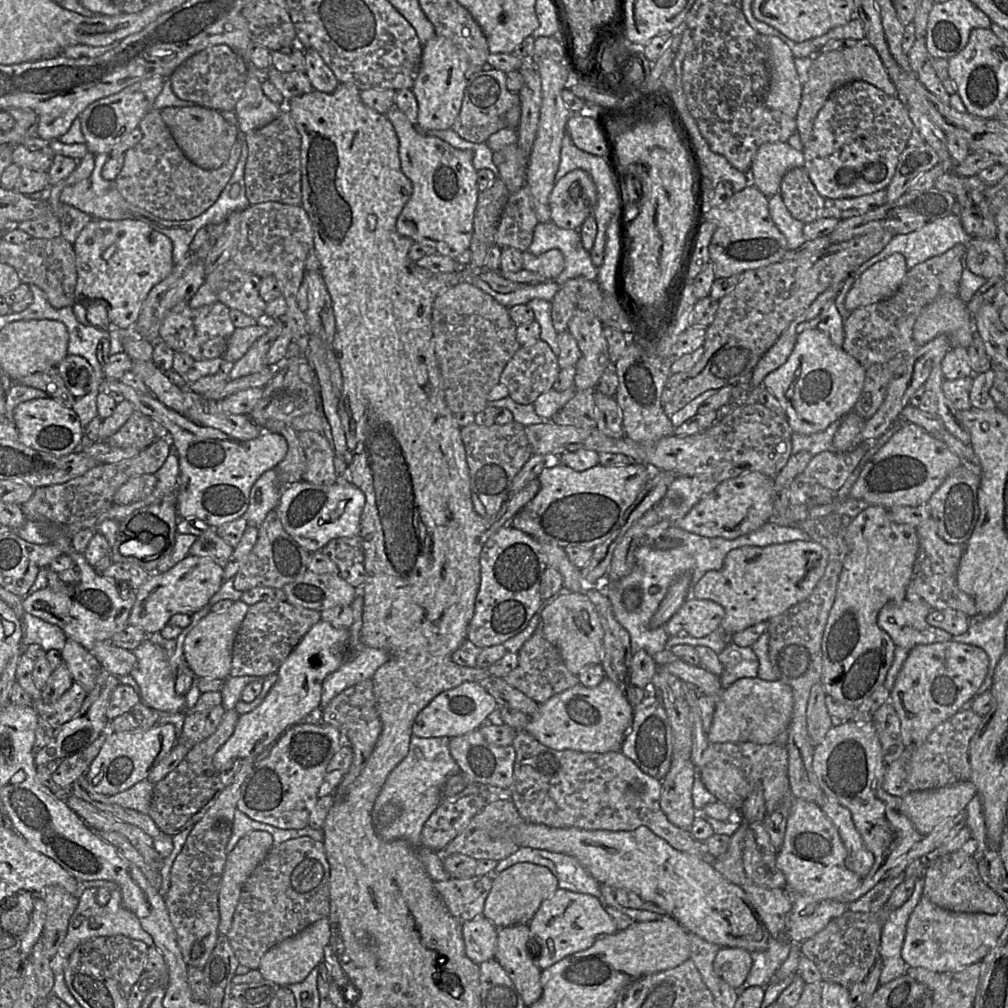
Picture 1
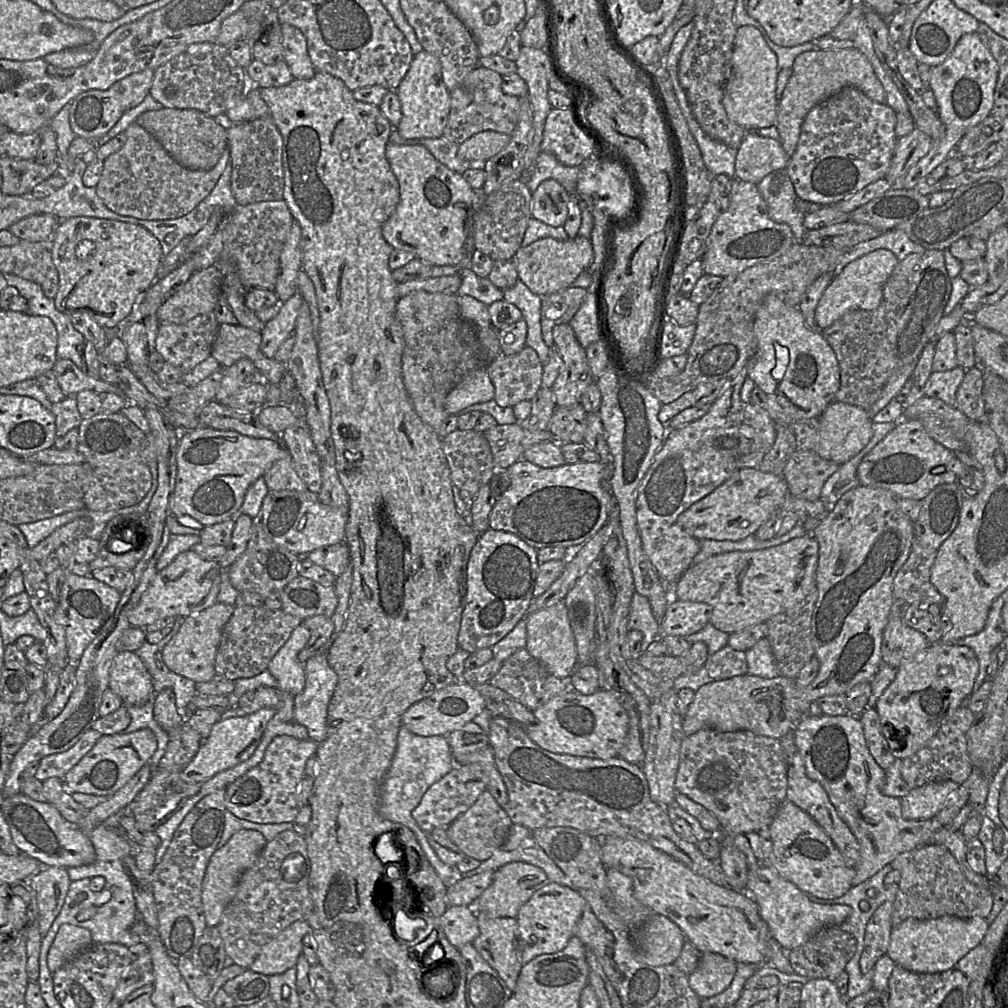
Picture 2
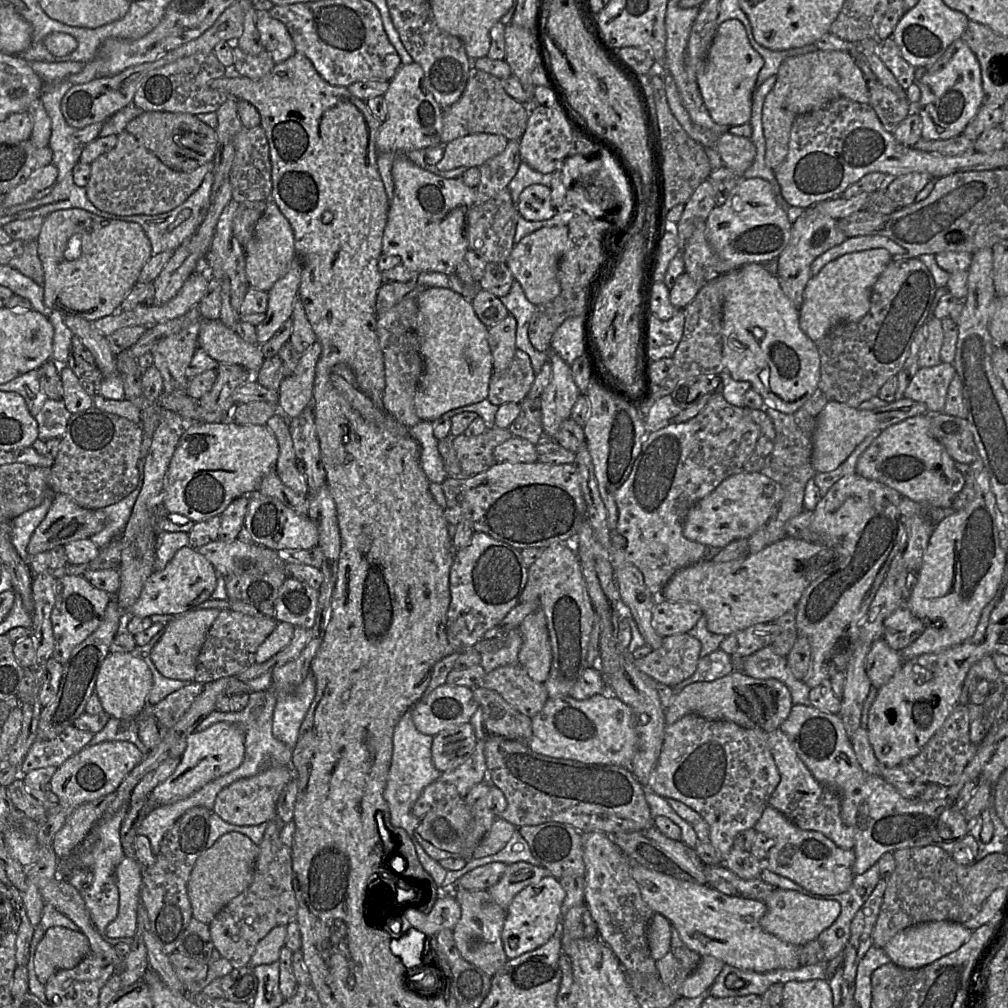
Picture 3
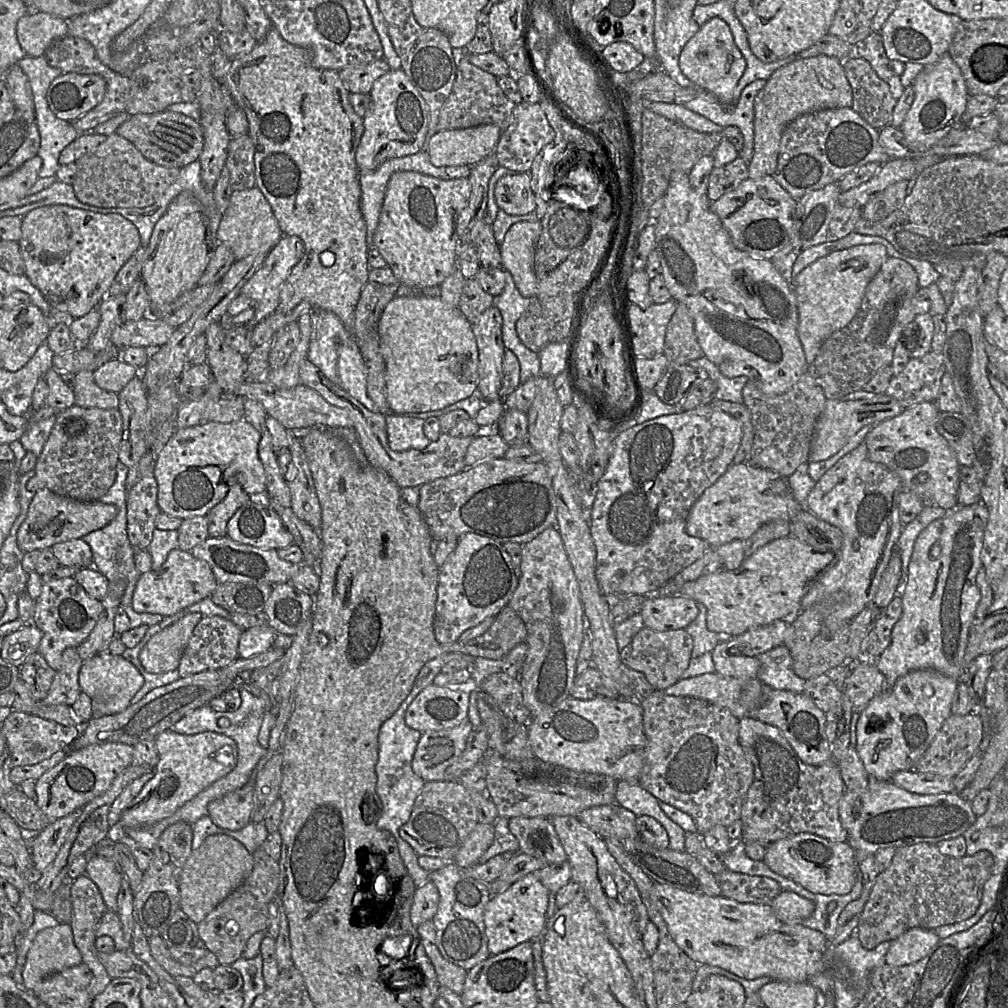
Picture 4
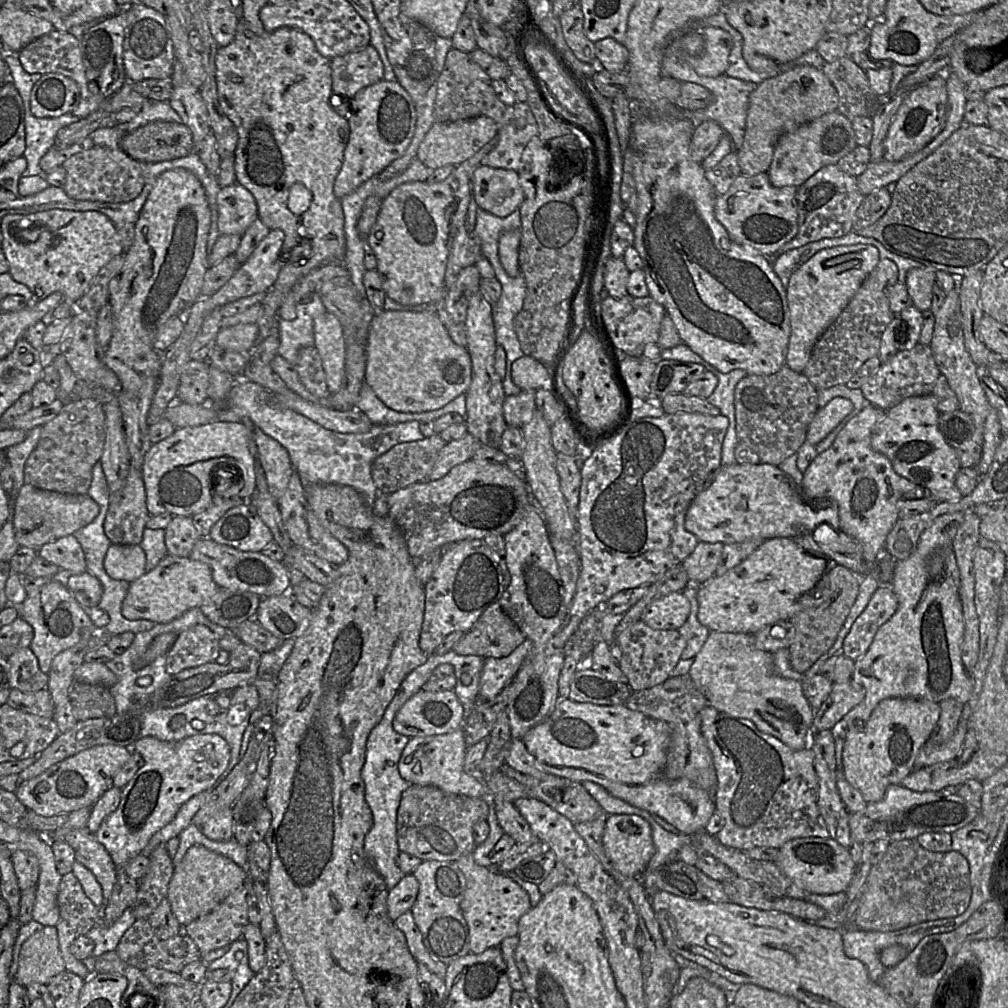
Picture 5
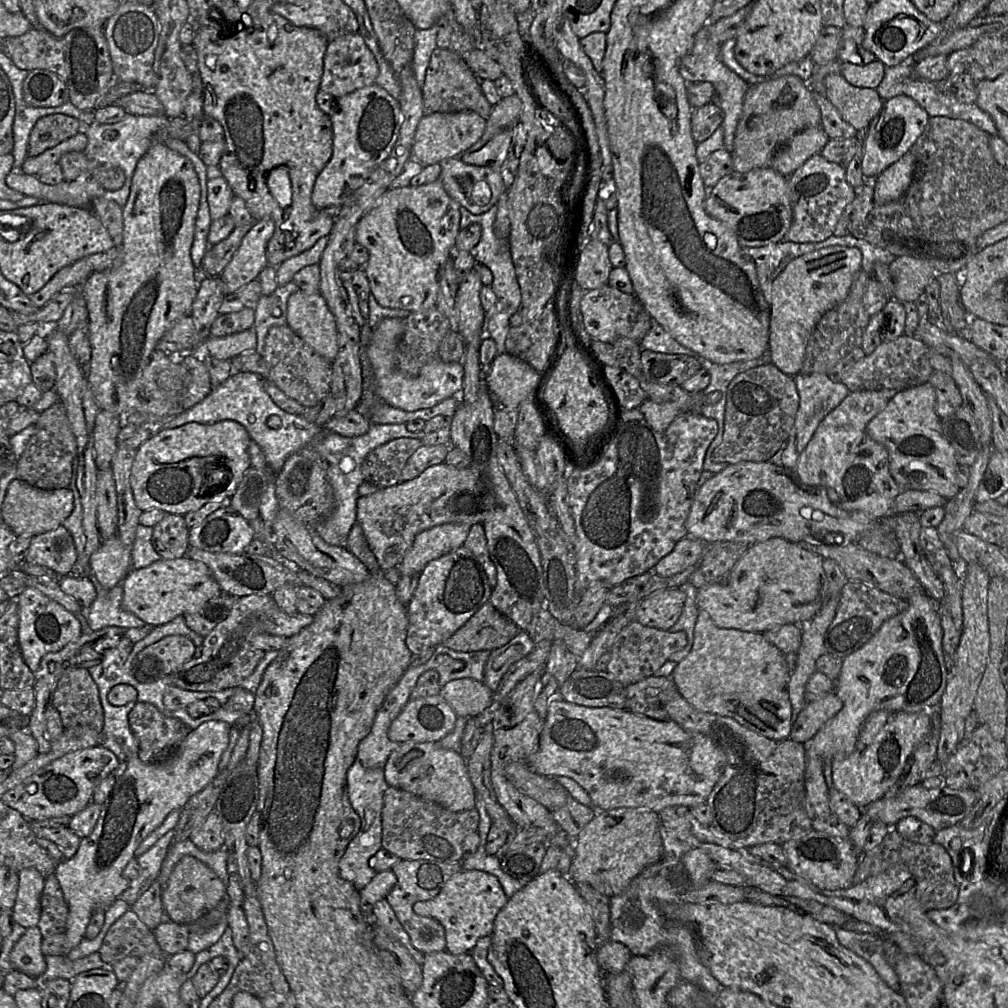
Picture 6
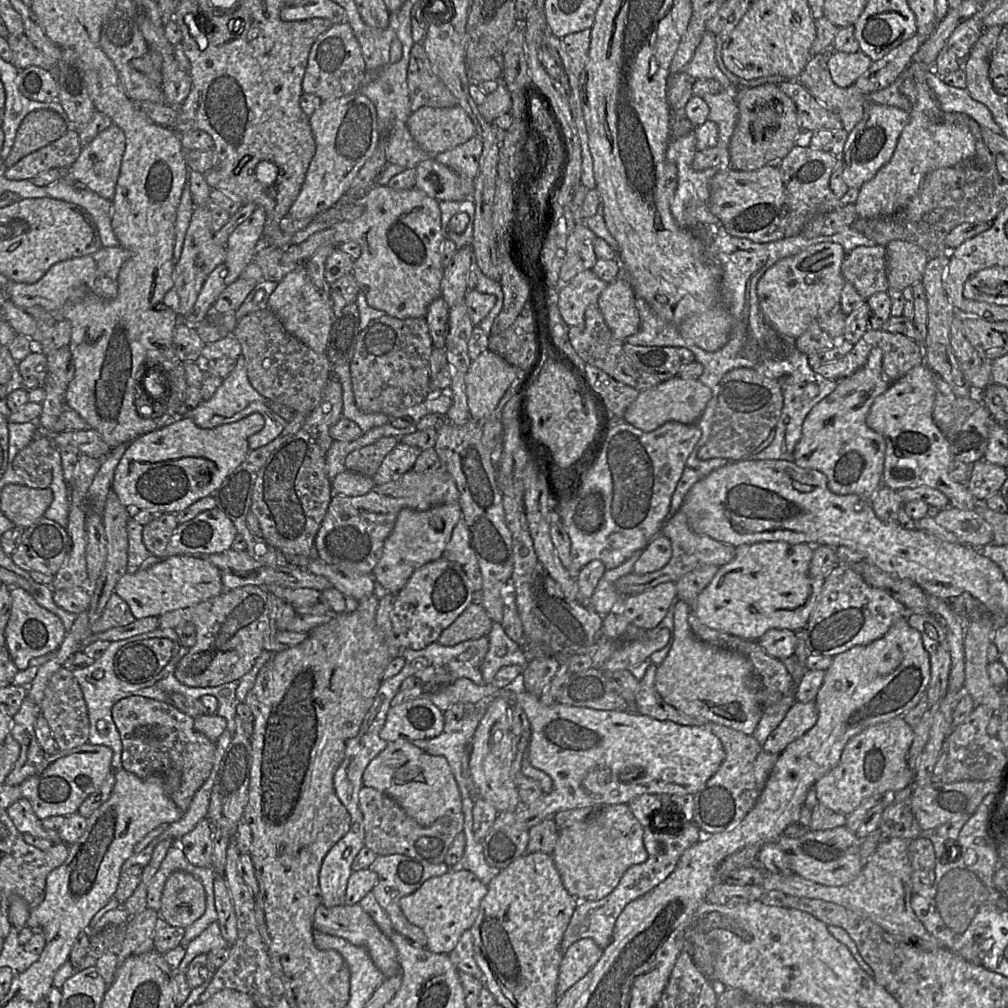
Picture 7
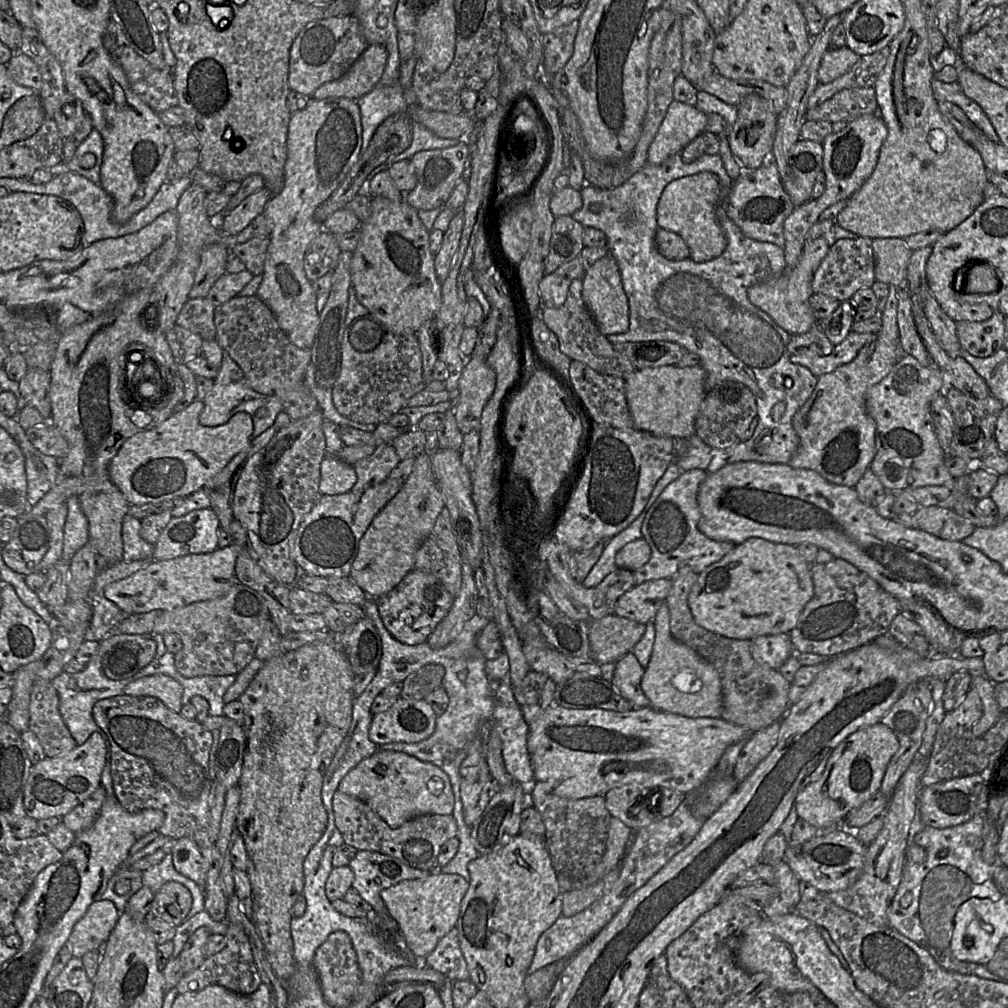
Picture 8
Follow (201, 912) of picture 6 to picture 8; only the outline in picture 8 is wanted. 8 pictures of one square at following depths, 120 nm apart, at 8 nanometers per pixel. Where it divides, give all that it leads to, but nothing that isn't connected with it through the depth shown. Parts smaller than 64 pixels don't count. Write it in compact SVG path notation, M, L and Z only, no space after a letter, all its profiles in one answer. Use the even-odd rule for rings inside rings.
M171 881L163 884L154 894L149 913L172 926L178 926L186 920L191 907L190 891L184 885Z

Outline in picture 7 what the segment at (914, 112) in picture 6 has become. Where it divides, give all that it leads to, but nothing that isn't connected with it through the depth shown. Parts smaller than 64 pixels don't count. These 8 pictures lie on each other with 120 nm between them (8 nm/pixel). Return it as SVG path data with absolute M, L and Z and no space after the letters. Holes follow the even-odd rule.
M867 103L862 119L848 132L843 152L842 177L849 189L860 188L891 159L899 136L909 122L909 112L898 107Z

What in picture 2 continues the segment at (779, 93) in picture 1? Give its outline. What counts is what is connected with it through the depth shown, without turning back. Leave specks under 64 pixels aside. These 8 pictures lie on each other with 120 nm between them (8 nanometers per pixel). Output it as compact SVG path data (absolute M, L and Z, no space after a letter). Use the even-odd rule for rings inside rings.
M750 25L738 27L734 39L731 73L722 99L729 119L746 130L775 126L778 107L776 82L779 72L777 56L761 31Z

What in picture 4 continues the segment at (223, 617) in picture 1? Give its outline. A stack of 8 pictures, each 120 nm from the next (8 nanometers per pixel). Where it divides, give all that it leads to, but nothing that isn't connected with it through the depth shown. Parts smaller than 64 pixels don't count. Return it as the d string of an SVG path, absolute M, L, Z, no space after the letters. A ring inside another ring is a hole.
M199 612L189 613L161 629L140 652L139 661L142 667L155 674L177 670L193 630L203 617Z

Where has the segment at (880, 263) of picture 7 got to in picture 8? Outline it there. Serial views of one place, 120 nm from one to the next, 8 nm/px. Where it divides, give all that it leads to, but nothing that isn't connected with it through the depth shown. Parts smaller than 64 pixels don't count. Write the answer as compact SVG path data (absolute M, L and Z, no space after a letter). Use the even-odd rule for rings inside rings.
M840 239L830 246L812 279L815 294L821 294L841 301L851 301L852 296L862 288L871 288L875 278L875 261L872 239Z

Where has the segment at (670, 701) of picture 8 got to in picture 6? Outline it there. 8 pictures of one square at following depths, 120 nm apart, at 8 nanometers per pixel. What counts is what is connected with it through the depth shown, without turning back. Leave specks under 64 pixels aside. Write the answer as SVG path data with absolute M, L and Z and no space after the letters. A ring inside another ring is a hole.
M704 611L698 612L690 652L676 664L670 675L677 691L697 710L733 718L746 728L773 740L788 739L791 732L793 721L788 695L789 677L784 654L769 643L762 633L718 628Z

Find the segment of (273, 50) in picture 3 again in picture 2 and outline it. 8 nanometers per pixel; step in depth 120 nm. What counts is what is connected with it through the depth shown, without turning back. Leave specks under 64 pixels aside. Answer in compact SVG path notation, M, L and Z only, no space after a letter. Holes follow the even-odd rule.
M279 23L284 62L289 66L297 79L311 79L317 70L307 50L307 42L303 33L296 27Z

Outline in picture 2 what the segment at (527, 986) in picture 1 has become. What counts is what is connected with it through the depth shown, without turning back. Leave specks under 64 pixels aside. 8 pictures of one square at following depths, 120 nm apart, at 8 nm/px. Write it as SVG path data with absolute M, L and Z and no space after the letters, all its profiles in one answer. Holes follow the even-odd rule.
M477 912L477 920L480 933L472 945L513 990L523 967L516 946L516 918L490 918Z

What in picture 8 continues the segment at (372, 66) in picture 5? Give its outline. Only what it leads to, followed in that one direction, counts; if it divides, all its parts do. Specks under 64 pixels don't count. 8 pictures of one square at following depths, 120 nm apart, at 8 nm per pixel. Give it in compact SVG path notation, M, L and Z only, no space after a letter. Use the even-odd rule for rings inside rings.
M354 15L308 23L296 36L289 53L290 91L312 96L321 85L340 78L366 49L367 43Z

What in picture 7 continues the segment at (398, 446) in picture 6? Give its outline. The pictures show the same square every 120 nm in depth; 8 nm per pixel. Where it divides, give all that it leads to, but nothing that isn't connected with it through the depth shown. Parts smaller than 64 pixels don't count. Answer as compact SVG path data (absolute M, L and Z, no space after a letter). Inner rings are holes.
M385 437L351 452L345 460L346 469L372 478L386 455L398 446L400 441L396 437Z

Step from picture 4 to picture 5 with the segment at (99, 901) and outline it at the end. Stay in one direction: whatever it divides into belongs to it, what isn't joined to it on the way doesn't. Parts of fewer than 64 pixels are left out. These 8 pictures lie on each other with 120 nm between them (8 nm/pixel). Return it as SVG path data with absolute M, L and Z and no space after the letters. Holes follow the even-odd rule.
M73 873L62 875L57 903L60 917L55 927L65 968L83 979L89 978L91 974L86 966L70 952L70 948L75 939L85 936L100 923L100 910L86 896Z

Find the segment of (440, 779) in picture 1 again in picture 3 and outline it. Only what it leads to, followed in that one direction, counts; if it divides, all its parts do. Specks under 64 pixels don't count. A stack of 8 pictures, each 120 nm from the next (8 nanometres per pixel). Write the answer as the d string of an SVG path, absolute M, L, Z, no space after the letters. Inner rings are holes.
M412 708L404 713L394 730L392 761L383 796L388 803L391 825L407 831L415 845L421 865L430 874L437 886L444 887L448 871L438 861L431 858L415 838L420 819L412 813L413 805L422 791L443 773L434 766L432 761L433 736L423 734L415 727L411 717Z

